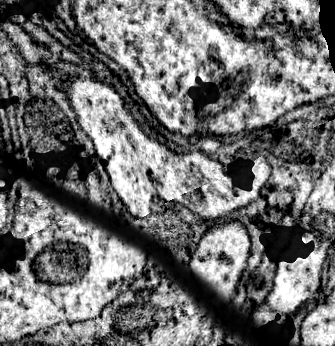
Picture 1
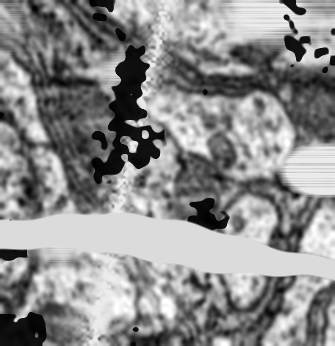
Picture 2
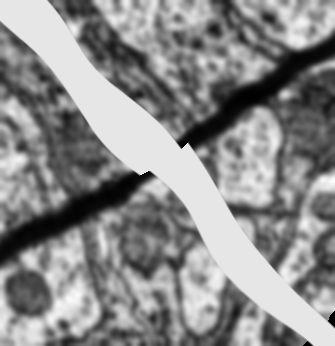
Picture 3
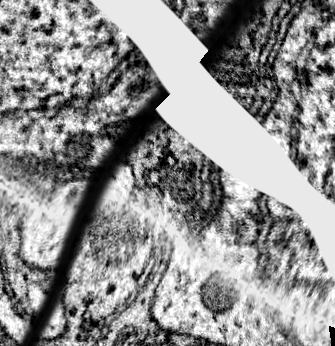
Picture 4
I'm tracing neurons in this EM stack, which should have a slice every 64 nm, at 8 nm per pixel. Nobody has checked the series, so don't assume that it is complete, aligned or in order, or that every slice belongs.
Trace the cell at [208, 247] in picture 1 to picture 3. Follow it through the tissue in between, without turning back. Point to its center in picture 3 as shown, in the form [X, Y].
[203, 276]

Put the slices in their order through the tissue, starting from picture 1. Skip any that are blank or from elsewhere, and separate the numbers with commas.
1, 2, 3, 4

